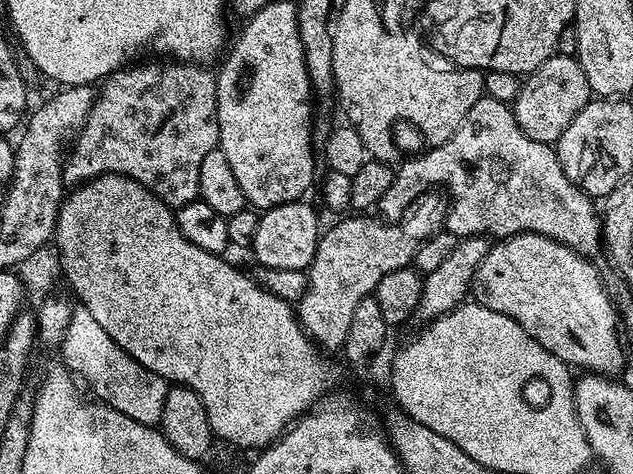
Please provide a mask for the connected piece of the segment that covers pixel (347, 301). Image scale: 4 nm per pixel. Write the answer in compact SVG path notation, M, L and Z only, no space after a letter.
M440 192L421 194L416 203L406 210L399 222L385 222L379 217L352 216L336 222L332 227L325 229L320 235L320 243L316 246L314 260L308 267L308 287L298 304L300 327L307 332L309 338L320 347L321 351L339 351L346 340L346 332L350 332L350 320L354 316L354 308L363 298L369 297L375 291L378 280L386 276L386 272L394 272L403 266L412 266L416 249L430 236L444 229L444 220L448 216L448 202Z

